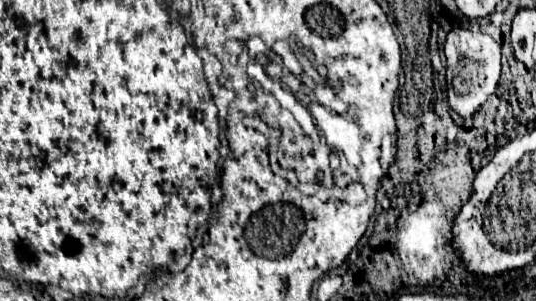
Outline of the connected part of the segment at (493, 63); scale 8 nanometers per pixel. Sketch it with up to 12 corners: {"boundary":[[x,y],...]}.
{"boundary":[[455,27],[443,45],[447,101],[471,117],[497,89],[501,47]]}

